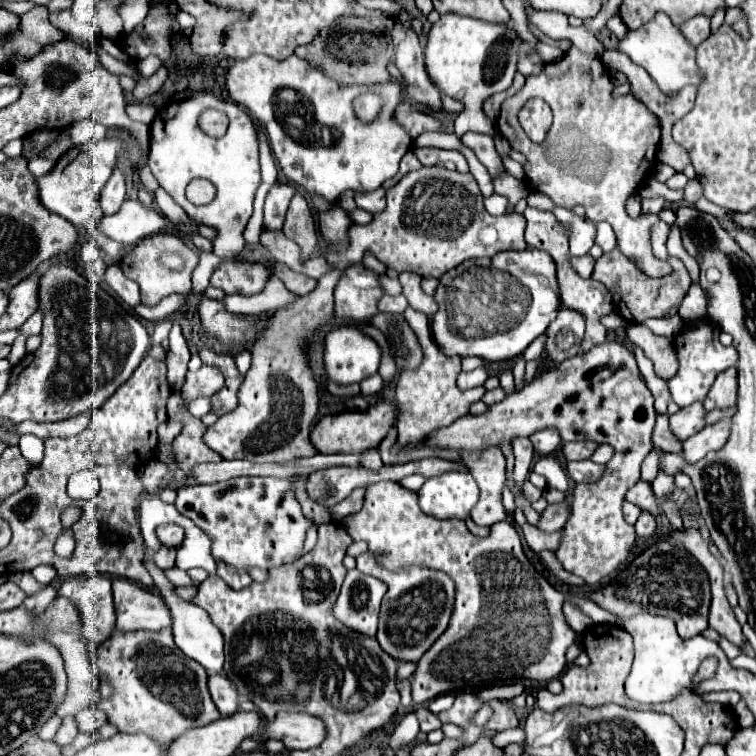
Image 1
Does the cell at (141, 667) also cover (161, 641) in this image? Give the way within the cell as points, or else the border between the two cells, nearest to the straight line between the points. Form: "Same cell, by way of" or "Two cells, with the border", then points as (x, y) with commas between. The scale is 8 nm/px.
Same cell, by way of (149, 654)

